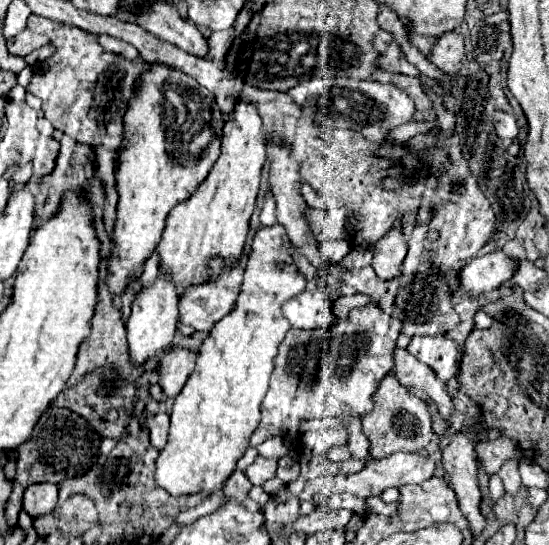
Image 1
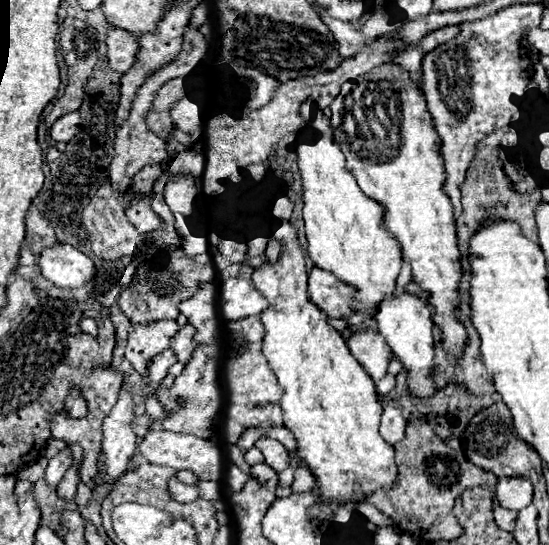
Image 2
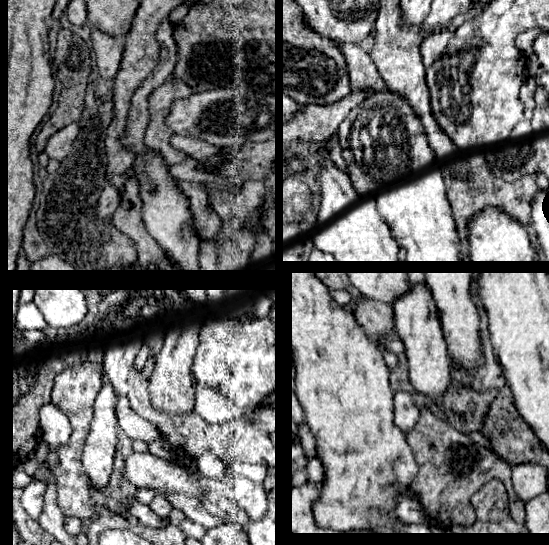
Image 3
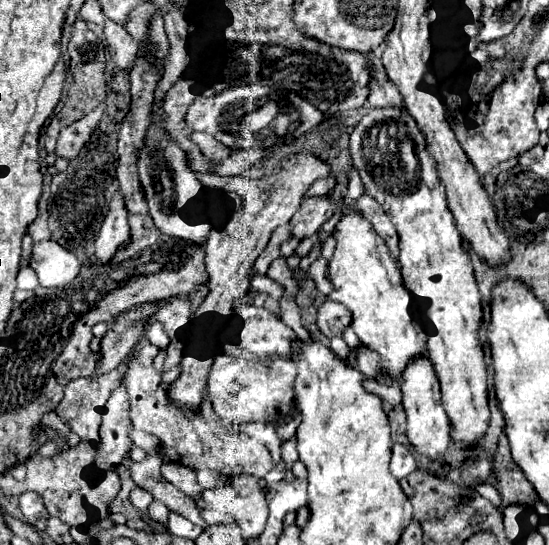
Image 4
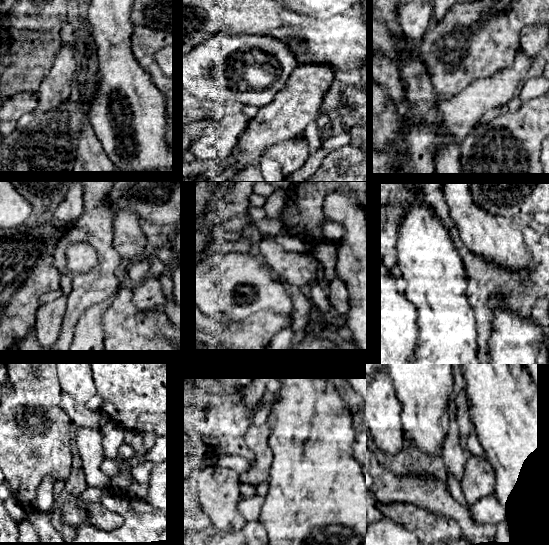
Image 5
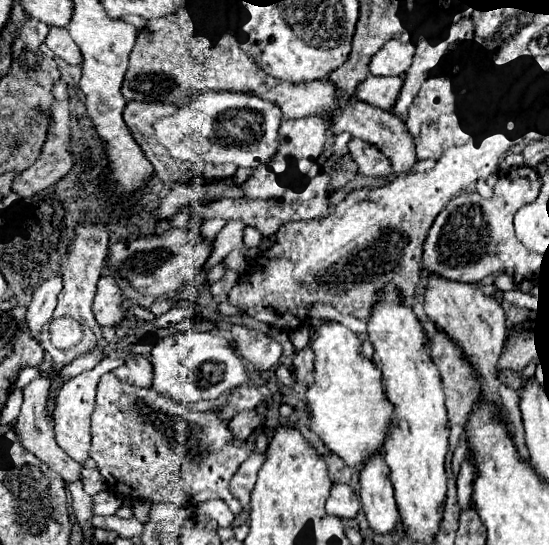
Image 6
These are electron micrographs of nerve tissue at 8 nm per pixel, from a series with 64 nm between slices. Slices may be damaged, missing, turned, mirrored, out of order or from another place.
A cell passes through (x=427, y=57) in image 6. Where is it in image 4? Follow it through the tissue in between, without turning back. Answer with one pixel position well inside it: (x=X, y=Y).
(x=504, y=6)

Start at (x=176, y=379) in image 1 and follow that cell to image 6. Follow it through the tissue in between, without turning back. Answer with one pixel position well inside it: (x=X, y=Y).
(x=303, y=367)

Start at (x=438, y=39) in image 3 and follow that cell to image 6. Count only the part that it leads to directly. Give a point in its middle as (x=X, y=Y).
(x=382, y=92)

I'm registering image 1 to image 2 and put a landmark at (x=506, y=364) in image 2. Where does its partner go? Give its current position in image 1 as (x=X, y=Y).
(x=50, y=371)

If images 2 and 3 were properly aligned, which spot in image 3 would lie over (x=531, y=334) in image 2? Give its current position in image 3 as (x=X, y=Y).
(x=534, y=314)

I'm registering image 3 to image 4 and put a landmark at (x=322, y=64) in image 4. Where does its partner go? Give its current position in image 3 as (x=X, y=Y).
(x=310, y=59)

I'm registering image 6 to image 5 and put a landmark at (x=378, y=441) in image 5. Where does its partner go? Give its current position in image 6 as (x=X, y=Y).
(x=369, y=504)

